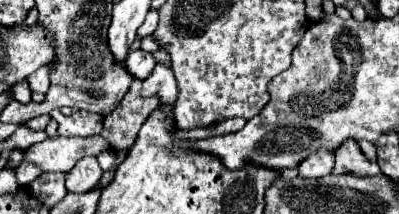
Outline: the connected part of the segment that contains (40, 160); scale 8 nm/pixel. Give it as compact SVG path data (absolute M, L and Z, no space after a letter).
M102 136L90 138L46 138L40 144L32 144L24 150L24 160L36 164L42 172L70 172L74 164L84 156L98 156L102 150L110 150L110 144Z

